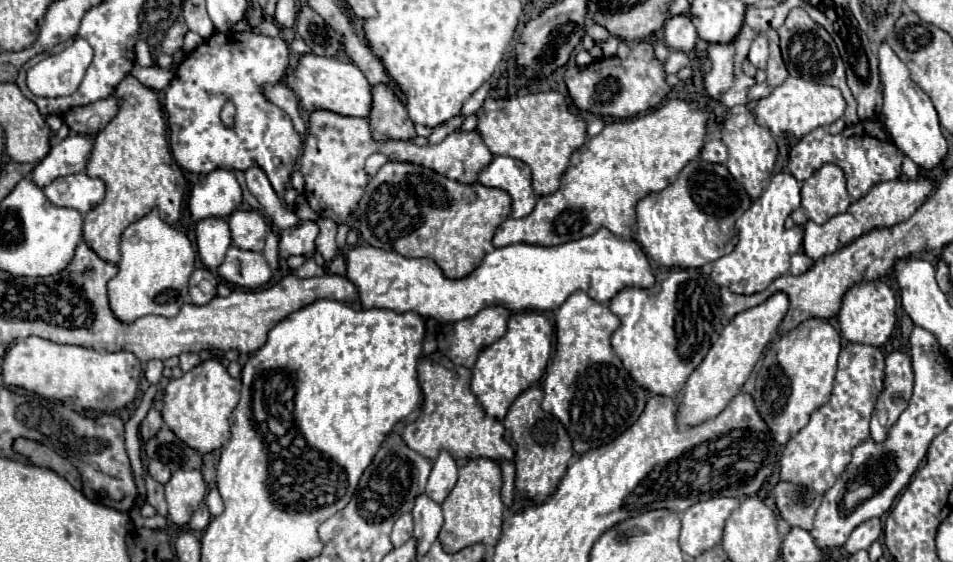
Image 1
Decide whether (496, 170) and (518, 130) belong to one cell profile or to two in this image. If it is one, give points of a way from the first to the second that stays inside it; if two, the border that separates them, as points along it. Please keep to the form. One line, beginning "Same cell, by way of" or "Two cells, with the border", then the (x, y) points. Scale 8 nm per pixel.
Two cells, with the border (493, 155), (510, 155), (512, 158), (522, 160), (524, 164), (527, 164), (531, 170), (532, 188), (534, 189), (534, 192), (537, 194), (537, 197)

